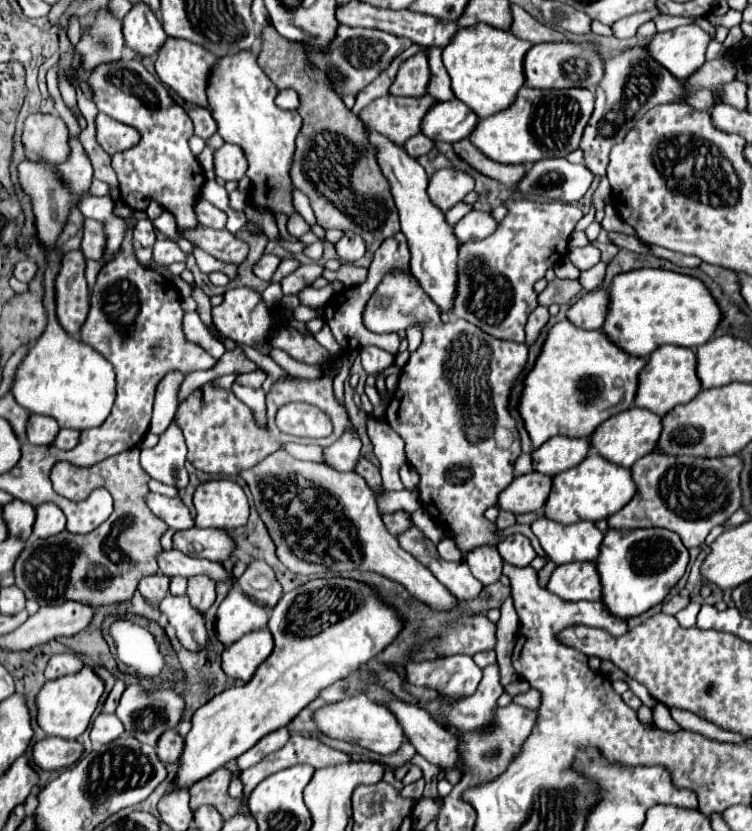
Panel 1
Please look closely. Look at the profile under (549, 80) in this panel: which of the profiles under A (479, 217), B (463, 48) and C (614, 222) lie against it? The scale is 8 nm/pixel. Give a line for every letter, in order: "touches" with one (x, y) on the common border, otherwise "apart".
A: apart
B: touches (523, 65)
C: apart

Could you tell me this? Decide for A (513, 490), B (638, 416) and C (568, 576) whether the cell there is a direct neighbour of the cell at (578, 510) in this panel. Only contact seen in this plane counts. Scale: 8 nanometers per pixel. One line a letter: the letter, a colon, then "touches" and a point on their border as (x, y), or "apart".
A: touches (548, 495)
B: touches (610, 461)
C: apart

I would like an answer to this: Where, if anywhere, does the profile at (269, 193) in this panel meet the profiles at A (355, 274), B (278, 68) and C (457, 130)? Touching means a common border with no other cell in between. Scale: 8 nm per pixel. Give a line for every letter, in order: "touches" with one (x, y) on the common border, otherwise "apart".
A: apart
B: touches (293, 148)
C: apart

